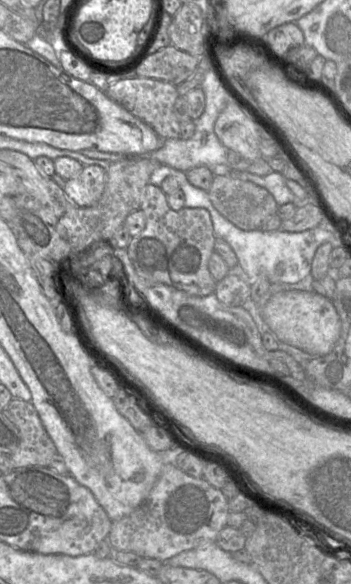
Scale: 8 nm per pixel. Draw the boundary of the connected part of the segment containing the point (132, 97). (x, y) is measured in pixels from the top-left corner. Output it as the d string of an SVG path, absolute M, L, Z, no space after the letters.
M133 77L109 85L105 94L132 115L149 125L162 139L179 139L180 122L173 108L180 96L175 85L151 78Z

